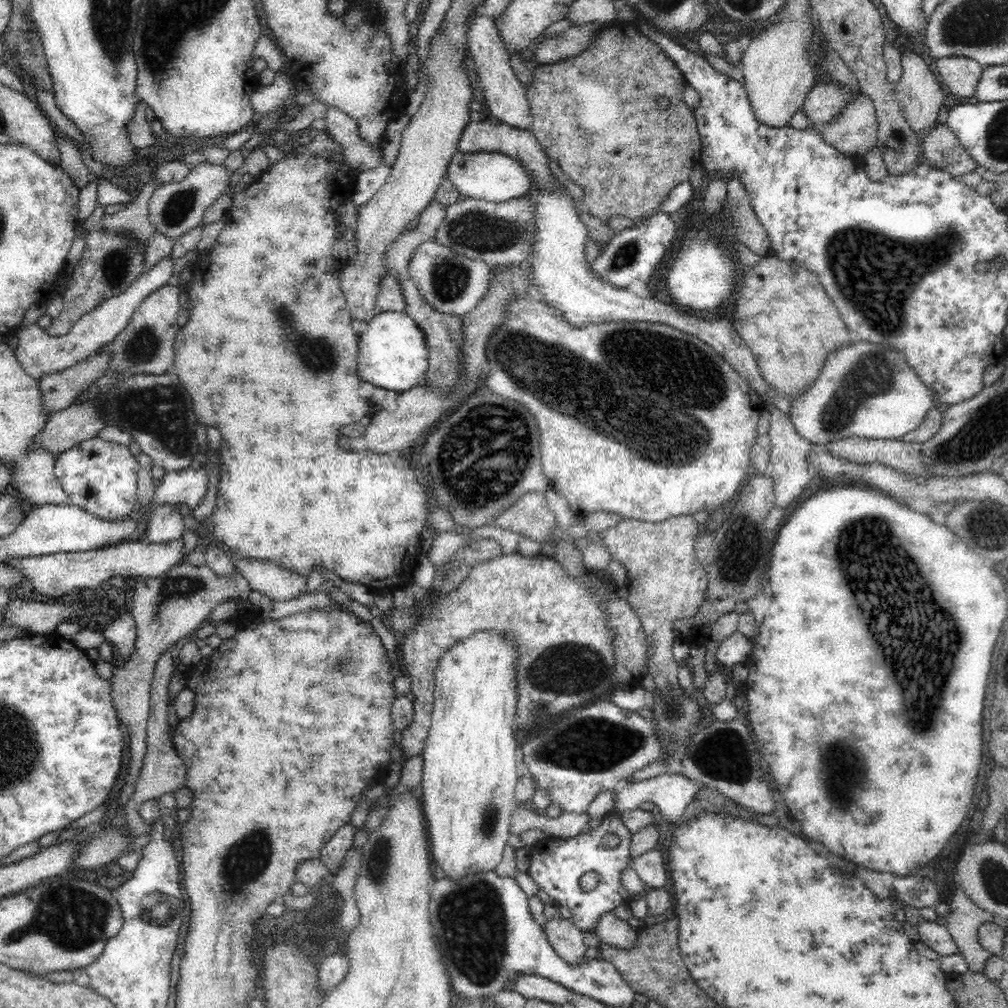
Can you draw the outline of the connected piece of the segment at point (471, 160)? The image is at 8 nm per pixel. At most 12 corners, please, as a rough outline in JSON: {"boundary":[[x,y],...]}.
{"boundary":[[457,151],[444,177],[458,194],[491,203],[534,186],[518,160]]}

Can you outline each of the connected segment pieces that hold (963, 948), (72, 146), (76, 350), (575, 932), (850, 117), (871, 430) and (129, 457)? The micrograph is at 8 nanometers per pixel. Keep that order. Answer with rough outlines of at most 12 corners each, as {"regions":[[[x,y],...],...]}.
{"regions":[[[959,886],[948,905],[948,932],[969,970],[982,973],[990,953],[976,934],[994,915]],[[57,131],[59,167],[79,189],[89,183],[76,143]],[[162,258],[64,336],[17,332],[16,359],[37,381],[113,341],[151,292],[173,283]],[[555,916],[545,926],[552,949],[570,967],[585,959],[584,932]],[[860,95],[819,127],[826,143],[861,161],[877,141],[874,103]],[[855,339],[790,399],[798,437],[900,439],[936,407],[894,347]],[[94,437],[59,455],[71,505],[110,522],[137,504],[138,461]]]}

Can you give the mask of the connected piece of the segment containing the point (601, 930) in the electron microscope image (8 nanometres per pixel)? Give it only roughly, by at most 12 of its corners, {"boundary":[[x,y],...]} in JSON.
{"boundary":[[609,912],[594,928],[600,942],[632,951],[638,930]]}

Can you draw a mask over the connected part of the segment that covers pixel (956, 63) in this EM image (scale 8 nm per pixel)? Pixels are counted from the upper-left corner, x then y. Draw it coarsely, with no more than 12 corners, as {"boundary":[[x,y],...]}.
{"boundary":[[964,56],[940,58],[942,83],[974,96],[984,69]]}

